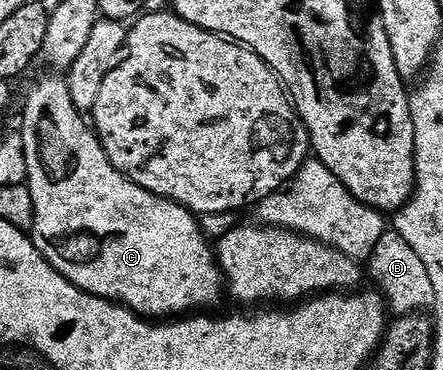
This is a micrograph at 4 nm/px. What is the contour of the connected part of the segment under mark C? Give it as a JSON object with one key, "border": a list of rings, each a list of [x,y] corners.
{"border":[[[45,76],[30,90],[29,101],[25,104],[25,121],[19,125],[19,131],[23,138],[23,150],[27,150],[27,187],[33,203],[32,242],[41,251],[47,263],[59,274],[63,274],[63,278],[67,278],[76,288],[87,294],[125,305],[142,318],[181,318],[186,314],[197,314],[202,310],[212,309],[209,308],[212,304],[220,302],[221,292],[223,296],[223,273],[221,265],[217,262],[214,245],[211,240],[209,244],[204,230],[201,229],[202,221],[181,204],[176,204],[165,196],[148,192],[143,186],[129,180],[111,163],[90,121],[78,110],[75,102],[71,102],[68,79],[61,77],[60,80],[57,76]]]}

